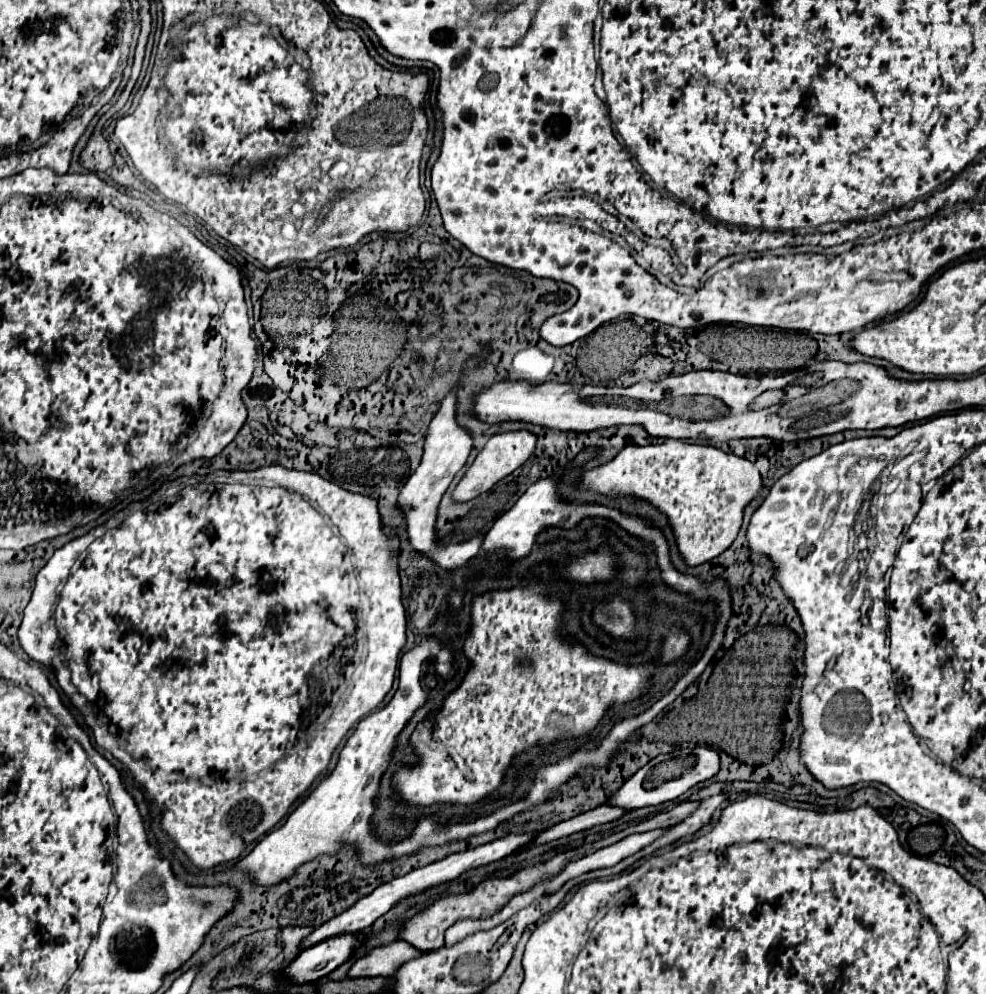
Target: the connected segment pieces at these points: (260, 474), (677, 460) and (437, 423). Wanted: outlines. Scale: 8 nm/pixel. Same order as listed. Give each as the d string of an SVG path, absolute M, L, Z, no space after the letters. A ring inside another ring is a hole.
M280 464L262 466L252 471L219 470L208 475L190 476L180 482L178 480L165 482L149 498L146 498L146 502L140 508L139 503L135 502L125 511L116 513L107 520L107 523L92 528L88 534L80 538L74 538L72 542L64 544L52 554L46 566L36 574L32 600L26 606L22 624L18 628L18 640L22 650L32 660L42 664L50 662L48 654L52 654L52 646L56 646L56 642L62 640L60 642L62 644L60 654L64 654L62 662L54 662L54 660L50 662L50 668L54 670L60 688L68 692L68 682L72 682L72 690L76 690L76 698L72 698L72 704L78 708L78 712L80 712L80 696L84 698L86 704L82 708L84 712L82 716L88 722L88 726L94 730L98 744L106 744L104 748L112 744L112 748L108 750L114 756L118 756L122 748L136 760L124 764L134 774L134 780L146 788L154 806L162 808L160 814L162 830L170 836L170 840L186 854L186 858L196 868L208 870L218 864L238 860L240 854L250 844L264 838L288 814L290 806L304 792L310 790L312 782L318 780L320 774L328 770L334 750L338 748L342 738L350 732L350 728L358 720L372 714L390 692L398 670L400 652L406 646L406 610L402 604L402 586L400 586L400 572L398 572L400 538L394 532L386 532L376 499L340 488L336 483L322 478L318 472L288 470ZM350 638L356 640L356 642L352 640L354 655L351 660L346 656L346 652L342 652L344 648L342 644L346 644L346 640Z
M666 440L656 446L626 446L612 462L582 472L582 484L602 494L634 494L658 506L674 526L680 554L690 566L722 554L738 536L746 506L764 490L758 468L714 446Z
M454 384L446 398L440 404L440 410L434 414L430 428L426 432L426 446L424 456L418 466L418 470L406 480L402 492L400 492L400 508L408 516L408 536L412 542L412 548L418 552L428 554L428 550L434 550L438 554L438 566L444 570L454 570L462 566L470 556L474 556L480 550L480 542L484 540L484 534L478 534L476 538L468 538L464 542L453 542L451 539L436 538L436 510L440 506L440 498L452 484L454 476L464 468L470 452L472 452L472 434L456 420L456 406L458 406L458 384Z

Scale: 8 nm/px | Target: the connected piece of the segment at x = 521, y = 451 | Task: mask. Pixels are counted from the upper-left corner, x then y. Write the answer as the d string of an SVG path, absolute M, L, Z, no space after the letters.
M514 430L514 432L502 432L492 436L486 446L482 448L482 452L476 456L474 464L468 468L468 472L464 474L464 478L460 480L460 484L454 490L454 498L458 502L466 502L472 500L476 496L480 496L482 492L490 490L498 480L502 480L504 476L512 474L518 466L522 466L534 452L536 446L536 434L532 434L530 430Z

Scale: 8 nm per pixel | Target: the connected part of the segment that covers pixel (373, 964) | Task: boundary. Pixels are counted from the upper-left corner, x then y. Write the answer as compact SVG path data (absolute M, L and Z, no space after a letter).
M392 942L382 948L374 948L368 956L354 962L348 976L392 976L406 962L422 956L424 952L408 946L408 942Z

